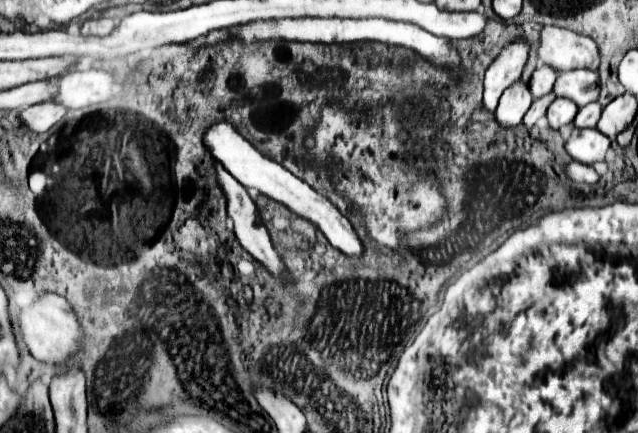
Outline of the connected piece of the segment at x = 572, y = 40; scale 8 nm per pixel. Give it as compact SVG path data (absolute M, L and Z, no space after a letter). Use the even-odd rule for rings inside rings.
M551 25L541 29L537 59L557 71L569 71L577 67L595 71L599 67L599 51L591 37Z

